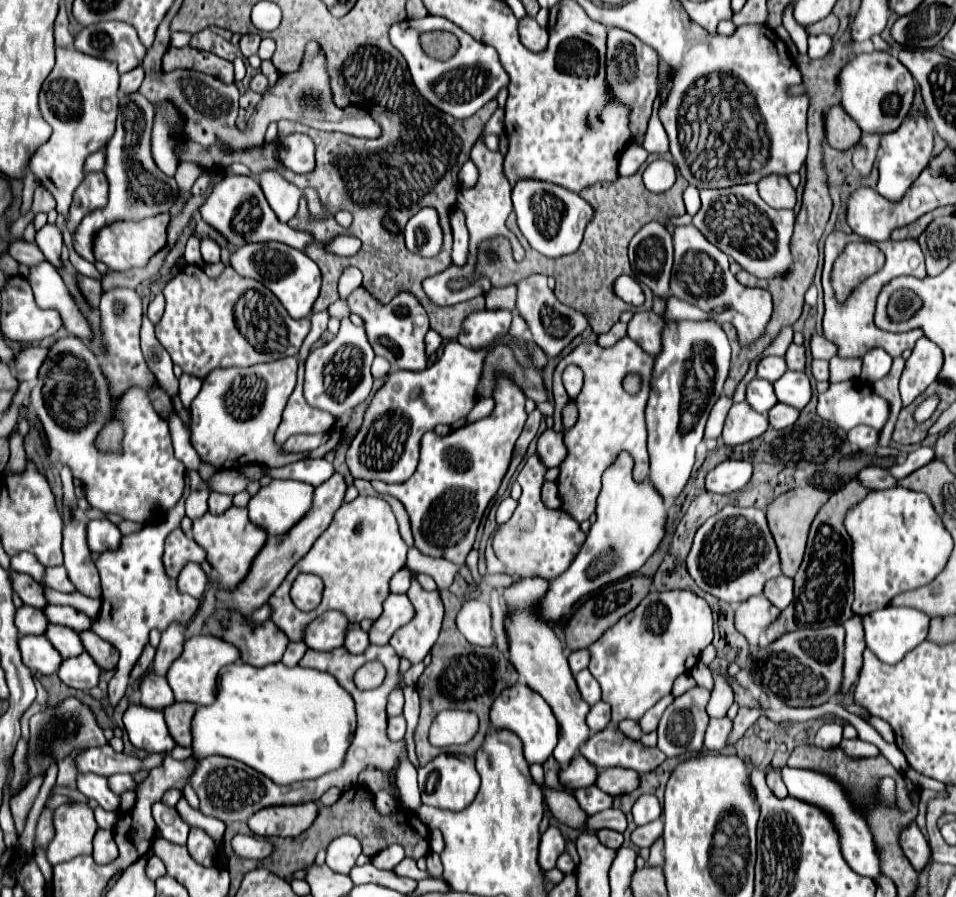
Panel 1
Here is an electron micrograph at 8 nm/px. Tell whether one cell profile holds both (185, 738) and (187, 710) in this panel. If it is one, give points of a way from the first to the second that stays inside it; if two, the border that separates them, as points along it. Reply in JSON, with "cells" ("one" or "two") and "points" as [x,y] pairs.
{"cells":"one","points":[[187,724]]}

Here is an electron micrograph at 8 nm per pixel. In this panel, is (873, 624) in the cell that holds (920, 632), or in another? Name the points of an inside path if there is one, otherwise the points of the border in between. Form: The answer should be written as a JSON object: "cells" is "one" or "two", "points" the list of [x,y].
{"cells":"one","points":[[896,631]]}

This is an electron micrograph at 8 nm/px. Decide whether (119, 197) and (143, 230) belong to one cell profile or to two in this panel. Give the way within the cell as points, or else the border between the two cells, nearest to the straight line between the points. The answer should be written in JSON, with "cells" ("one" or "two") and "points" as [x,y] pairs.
{"cells":"two","points":[[97,260],[94,255],[94,239],[100,229],[118,221],[138,222],[145,218],[155,217],[158,214],[169,213]]}

